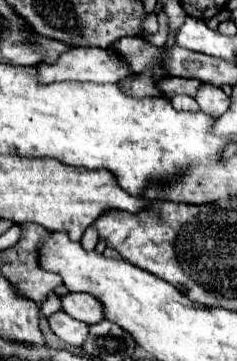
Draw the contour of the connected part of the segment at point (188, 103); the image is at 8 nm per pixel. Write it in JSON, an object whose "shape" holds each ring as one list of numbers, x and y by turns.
{"shape":[[179,94,179,96,171,98,171,104,173,104,173,108,175,108,175,110,189,110,189,112,195,112,195,110,199,110,199,106,197,106,195,98,191,98,191,96,185,96,185,94]]}

